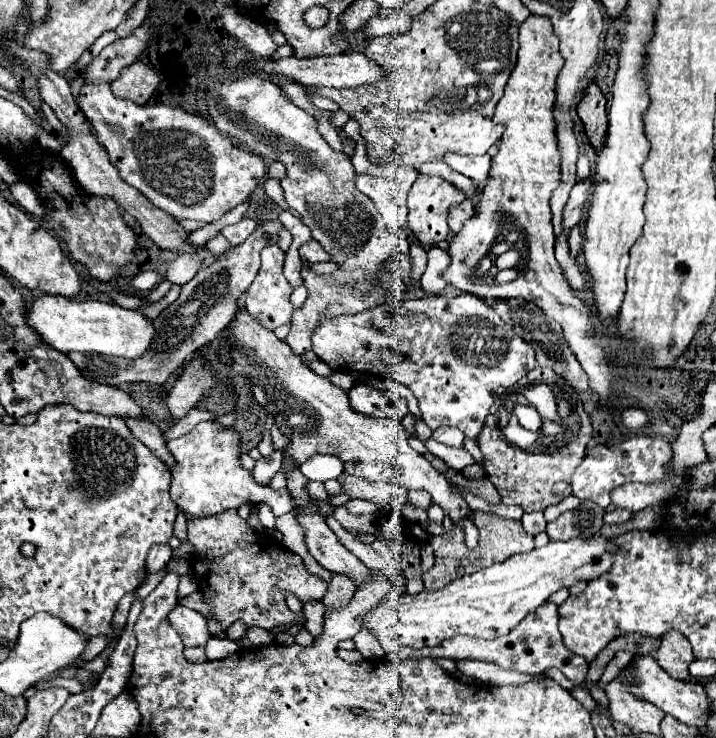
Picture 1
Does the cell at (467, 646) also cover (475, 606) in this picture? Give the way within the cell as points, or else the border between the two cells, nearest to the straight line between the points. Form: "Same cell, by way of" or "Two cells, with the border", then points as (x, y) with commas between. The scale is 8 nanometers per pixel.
Two cells, with the border (413, 649), (435, 647), (440, 645), (442, 641), (456, 635), (487, 640), (504, 637), (530, 613)

